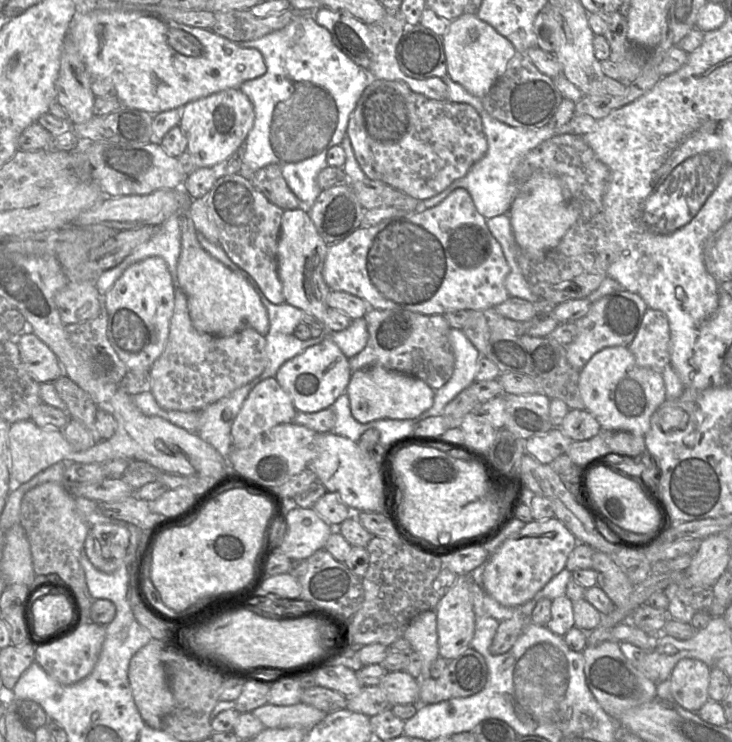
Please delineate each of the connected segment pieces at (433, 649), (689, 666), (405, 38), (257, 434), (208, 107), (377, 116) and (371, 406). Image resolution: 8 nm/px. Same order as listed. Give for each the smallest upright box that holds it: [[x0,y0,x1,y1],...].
[[403,610,439,678],[669,659,711,713],[396,23,448,79],[232,377,296,449],[178,88,253,168],[346,78,488,201],[345,366,435,424]]

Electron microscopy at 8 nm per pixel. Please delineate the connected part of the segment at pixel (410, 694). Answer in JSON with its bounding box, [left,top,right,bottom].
[379,671,419,706]

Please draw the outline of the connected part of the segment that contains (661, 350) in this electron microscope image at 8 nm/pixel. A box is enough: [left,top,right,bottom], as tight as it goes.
[628,308,670,373]

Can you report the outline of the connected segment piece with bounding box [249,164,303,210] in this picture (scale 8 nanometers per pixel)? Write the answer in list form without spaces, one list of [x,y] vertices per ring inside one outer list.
[[[269,164],[249,174],[249,180],[272,203],[283,210],[295,209],[303,206],[300,200],[288,187],[280,167]]]

